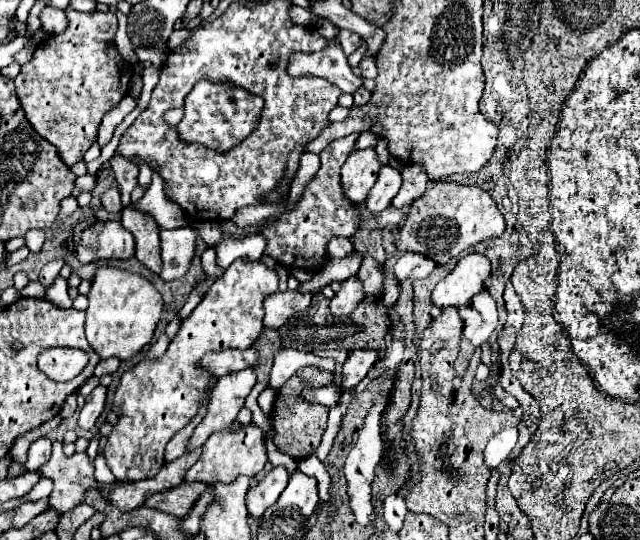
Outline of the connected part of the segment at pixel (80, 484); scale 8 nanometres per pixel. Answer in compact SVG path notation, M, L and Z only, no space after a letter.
M58 441L54 443L50 461L44 463L38 473L40 477L48 477L54 483L54 489L50 493L50 507L54 507L58 513L74 509L76 505L84 503L86 491L98 489L94 465L88 453L76 451L74 455L64 457Z

